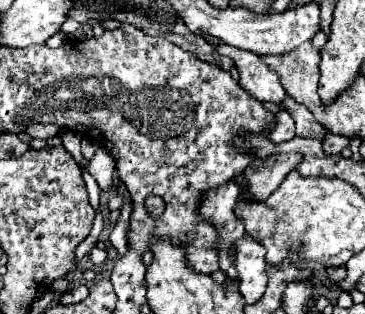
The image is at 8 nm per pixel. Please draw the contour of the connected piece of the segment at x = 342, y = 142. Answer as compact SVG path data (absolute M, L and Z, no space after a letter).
M327 132L325 140L323 140L323 150L327 154L339 154L345 146L349 146L349 138L347 136L337 136L337 134Z

